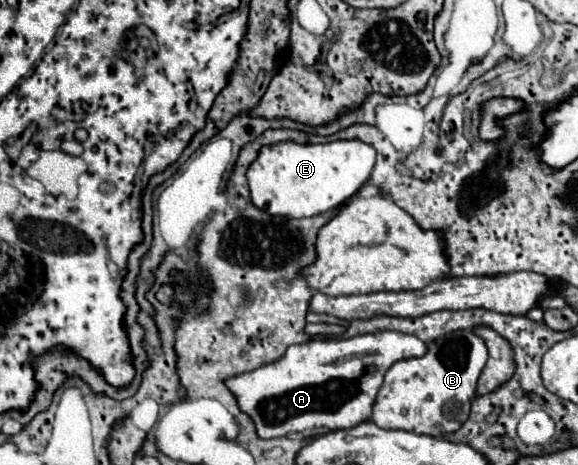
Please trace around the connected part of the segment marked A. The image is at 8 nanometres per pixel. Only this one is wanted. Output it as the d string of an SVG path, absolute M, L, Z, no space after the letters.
M376 331L376 333L356 335L350 339L312 339L308 343L288 347L286 355L270 365L262 365L254 371L226 379L226 385L238 399L240 409L254 419L258 435L262 439L284 437L288 433L300 433L306 429L322 429L322 427L332 431L350 429L372 415L374 399L384 383L386 371L402 359L422 357L426 349L428 349L426 343L422 343L418 337L400 331Z

